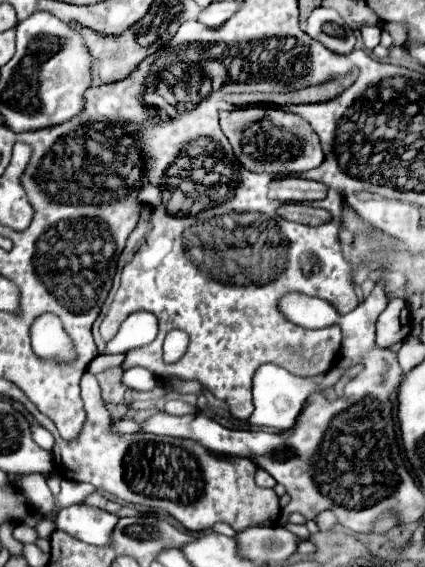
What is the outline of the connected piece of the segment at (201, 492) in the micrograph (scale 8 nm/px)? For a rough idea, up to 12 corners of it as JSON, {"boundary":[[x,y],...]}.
{"boundary":[[94,374],[86,422],[54,432],[62,478],[160,508],[186,530],[276,526],[258,466],[156,434],[110,434]]}

